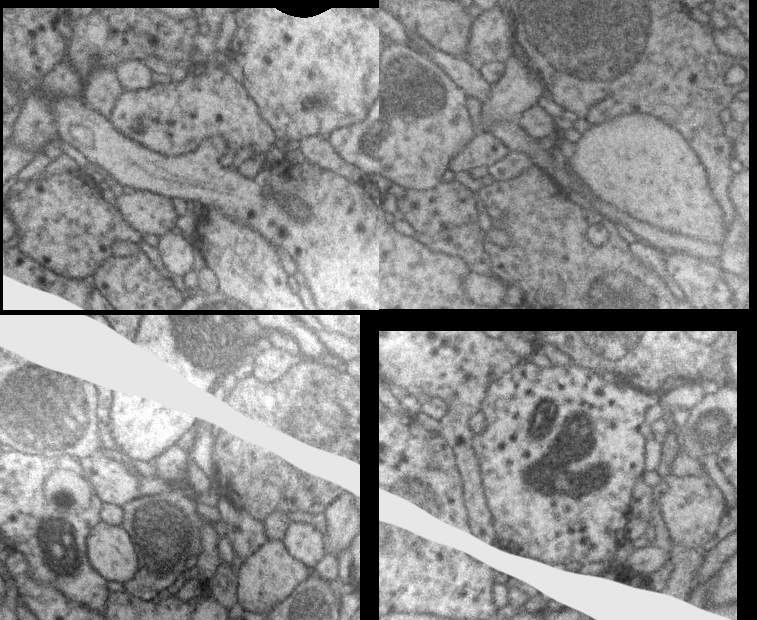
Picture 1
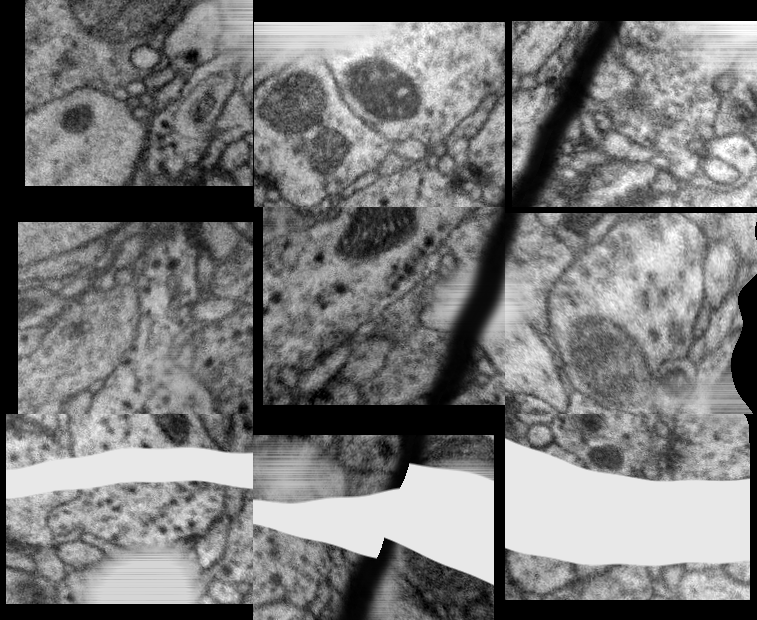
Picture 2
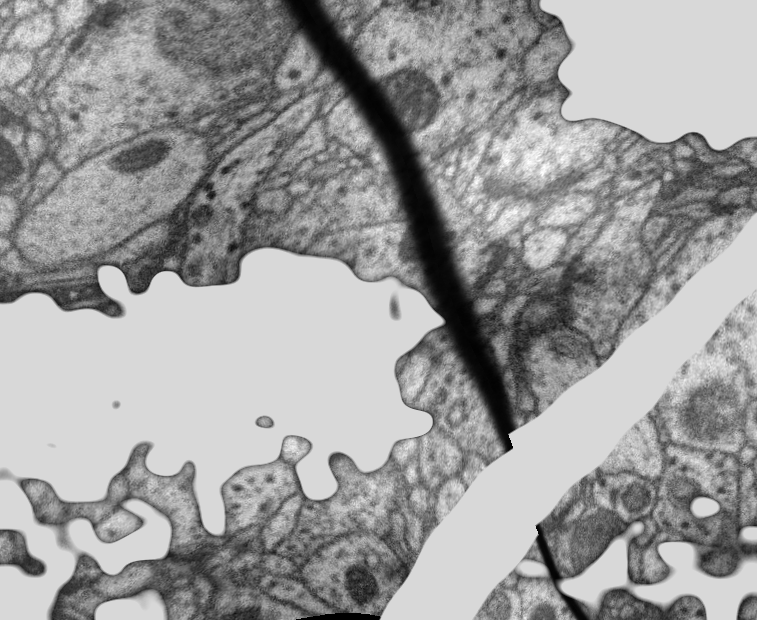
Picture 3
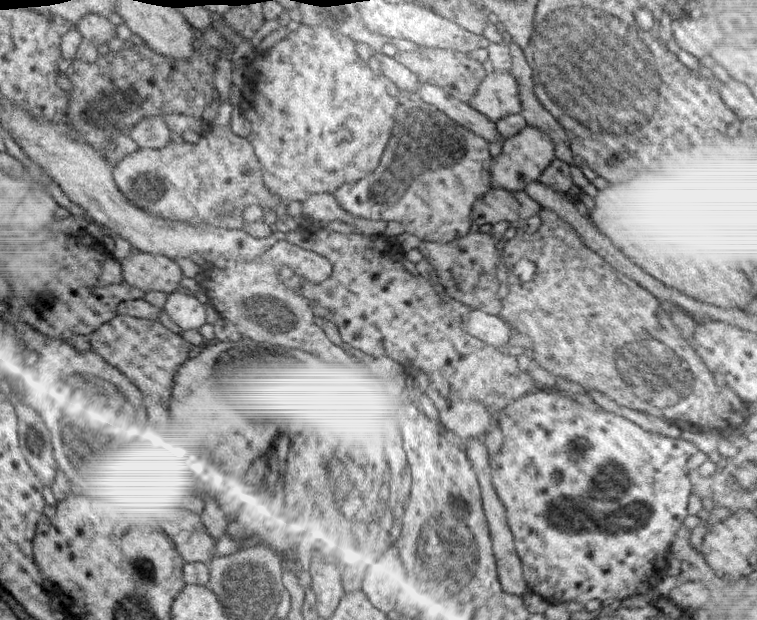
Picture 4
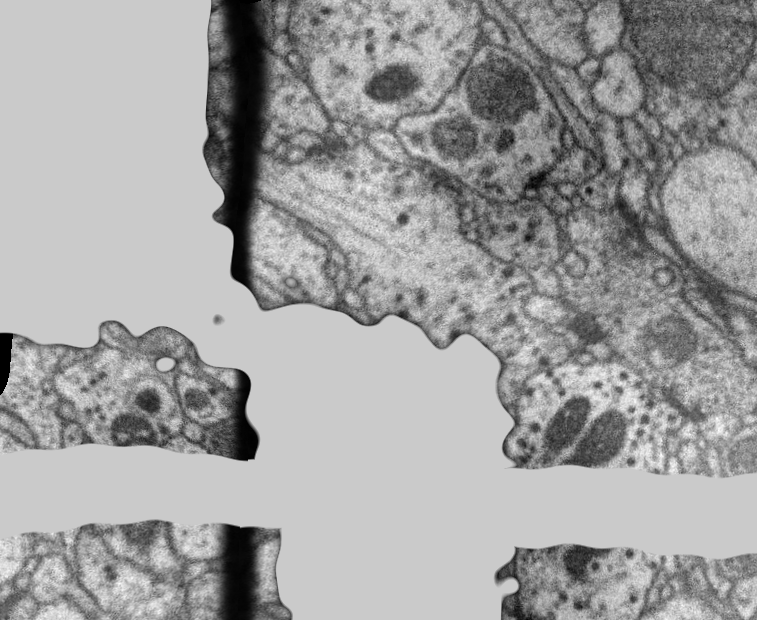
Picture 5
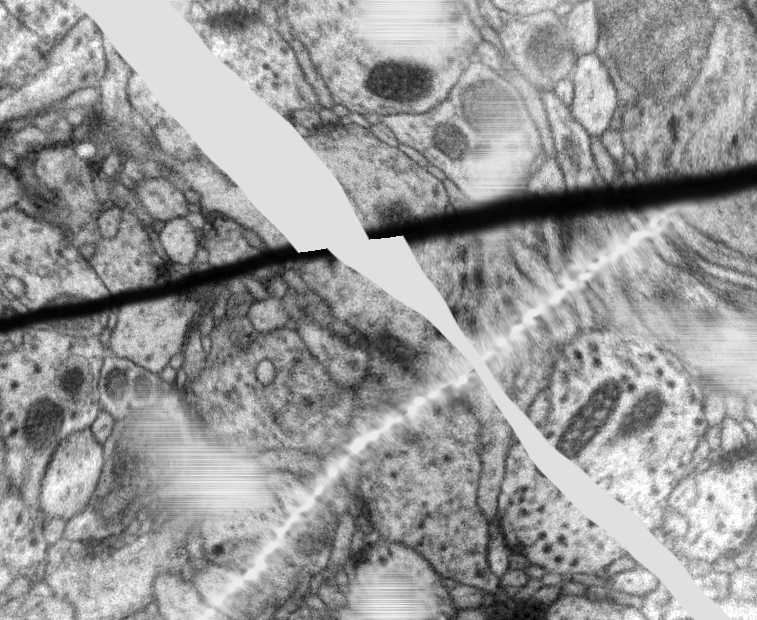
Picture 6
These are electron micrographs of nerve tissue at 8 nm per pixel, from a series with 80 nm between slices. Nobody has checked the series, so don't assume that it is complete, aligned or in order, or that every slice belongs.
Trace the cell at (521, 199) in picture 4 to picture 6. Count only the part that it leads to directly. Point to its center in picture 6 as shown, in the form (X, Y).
(550, 184)

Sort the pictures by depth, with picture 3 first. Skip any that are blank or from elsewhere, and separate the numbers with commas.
3, 2, 6, 5, 1, 4

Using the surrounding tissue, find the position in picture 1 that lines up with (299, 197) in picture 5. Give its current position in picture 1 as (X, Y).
(253, 215)

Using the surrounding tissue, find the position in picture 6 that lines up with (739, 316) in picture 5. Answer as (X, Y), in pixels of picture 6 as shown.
(723, 271)

